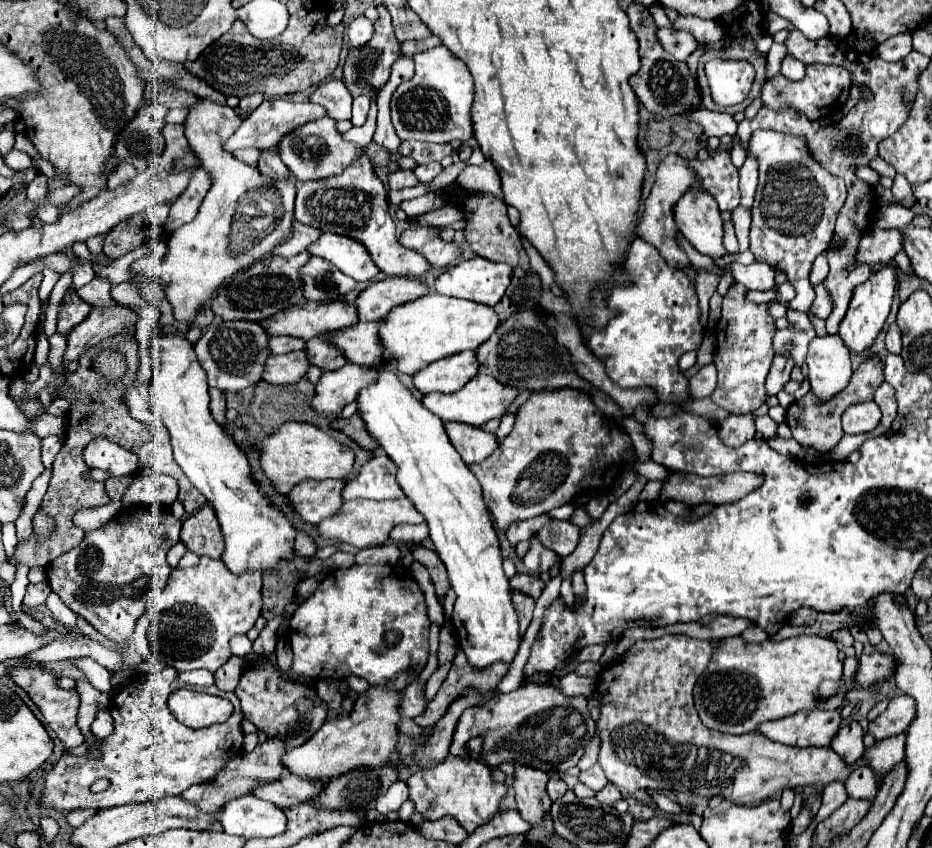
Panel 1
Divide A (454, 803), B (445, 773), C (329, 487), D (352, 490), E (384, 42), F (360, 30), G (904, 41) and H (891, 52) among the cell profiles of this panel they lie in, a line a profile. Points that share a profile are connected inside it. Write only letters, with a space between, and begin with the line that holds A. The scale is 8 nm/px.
A B
C
D
E
F
G H

